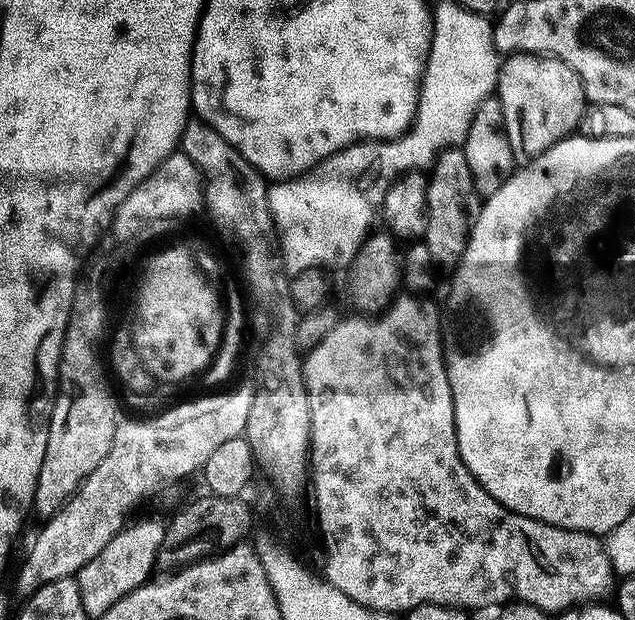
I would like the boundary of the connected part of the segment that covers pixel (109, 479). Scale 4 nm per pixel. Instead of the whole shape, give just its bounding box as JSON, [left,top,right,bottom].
[16,386,253,595]

